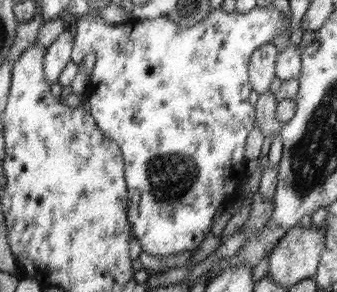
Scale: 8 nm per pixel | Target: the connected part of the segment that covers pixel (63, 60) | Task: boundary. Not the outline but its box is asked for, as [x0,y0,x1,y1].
[45,28,73,85]

